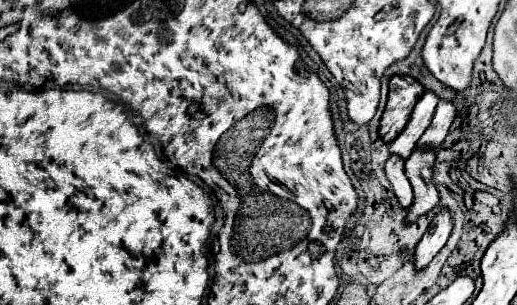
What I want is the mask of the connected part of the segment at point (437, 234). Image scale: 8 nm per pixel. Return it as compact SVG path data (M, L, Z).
M439 208L433 222L429 224L429 230L425 232L425 238L421 238L421 242L417 244L417 250L415 250L415 266L419 270L425 268L435 258L435 254L447 244L451 230L453 230L451 210Z

